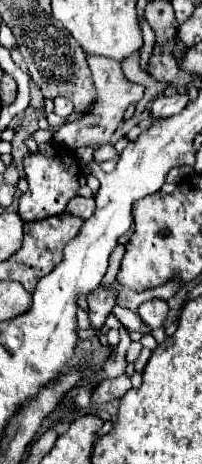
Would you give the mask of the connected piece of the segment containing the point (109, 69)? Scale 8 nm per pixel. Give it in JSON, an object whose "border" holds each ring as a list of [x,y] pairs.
{"border":[[[87,56],[87,62],[89,62],[89,68],[93,72],[93,82],[95,82],[95,88],[97,88],[97,96],[95,96],[95,104],[93,108],[87,112],[87,116],[75,120],[75,122],[67,122],[57,134],[55,134],[55,140],[59,144],[65,144],[69,148],[81,148],[81,146],[87,146],[87,144],[99,144],[99,148],[95,150],[93,154],[93,160],[95,162],[105,162],[105,160],[111,160],[117,152],[113,148],[113,144],[109,142],[111,134],[115,132],[117,124],[123,120],[123,114],[125,110],[139,102],[143,98],[143,92],[145,88],[139,86],[139,84],[133,84],[129,80],[125,80],[123,76],[123,70],[119,66],[117,60],[109,60],[105,56]]]}

